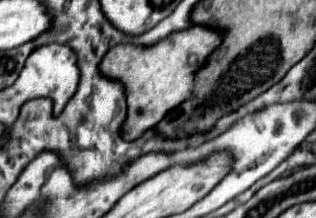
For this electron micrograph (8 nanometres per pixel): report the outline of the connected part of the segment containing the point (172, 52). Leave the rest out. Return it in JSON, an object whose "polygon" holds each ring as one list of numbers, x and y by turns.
{"polygon":[[202,25,188,27,184,31,176,31,162,39,156,45,150,47,138,47,138,45,116,45,110,49,110,53,104,55,100,61,100,73,112,81,120,81,126,91,126,103,128,103,128,115,120,127,120,135,124,141,138,139,144,131,152,129,168,111,172,111,176,105,186,101,192,91,192,75,198,71,198,67,206,61,206,57,220,45,220,33]]}

